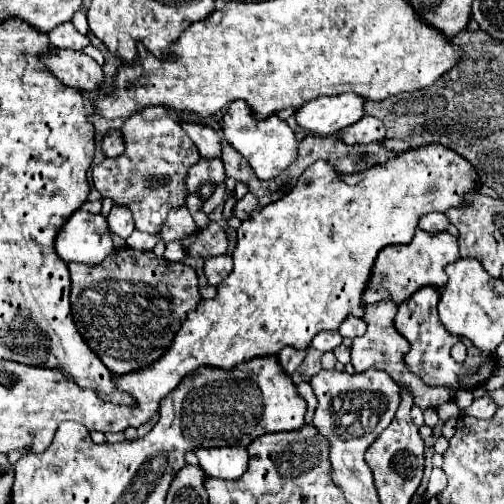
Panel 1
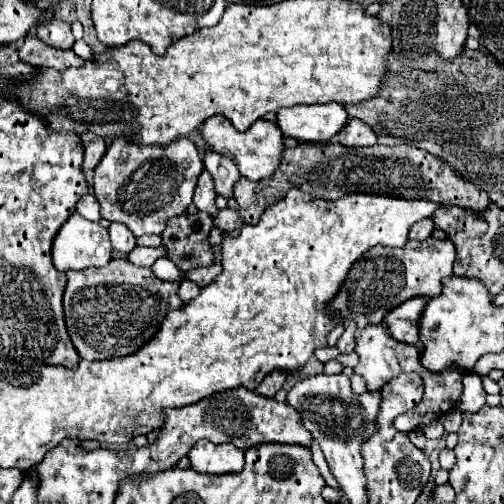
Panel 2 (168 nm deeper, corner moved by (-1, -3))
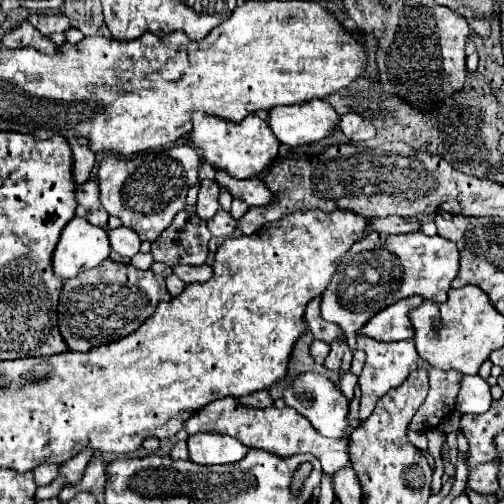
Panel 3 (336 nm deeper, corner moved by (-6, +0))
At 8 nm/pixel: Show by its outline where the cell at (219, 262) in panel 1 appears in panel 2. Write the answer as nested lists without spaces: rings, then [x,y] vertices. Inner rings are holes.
[[[211,264],[211,266],[203,266],[203,268],[191,270],[187,278],[193,280],[195,284],[199,284],[199,286],[207,286],[207,284],[211,284],[221,272],[223,272],[221,264]]]

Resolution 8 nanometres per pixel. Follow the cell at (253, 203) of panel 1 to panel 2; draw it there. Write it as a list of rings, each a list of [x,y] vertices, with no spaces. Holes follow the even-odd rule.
[[[231,208],[219,210],[219,214],[215,216],[215,226],[221,228],[221,230],[225,230],[225,232],[239,230],[243,226],[243,220],[241,220],[239,210],[231,210]]]

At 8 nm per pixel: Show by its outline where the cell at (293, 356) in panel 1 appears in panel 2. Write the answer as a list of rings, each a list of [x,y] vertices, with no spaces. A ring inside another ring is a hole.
[[[275,370],[275,372],[271,372],[271,374],[267,374],[265,378],[263,378],[263,382],[255,388],[255,392],[261,392],[261,394],[265,394],[265,396],[275,396],[279,390],[281,390],[281,386],[283,386],[283,382],[287,380],[287,376],[289,376],[289,372],[287,370]]]

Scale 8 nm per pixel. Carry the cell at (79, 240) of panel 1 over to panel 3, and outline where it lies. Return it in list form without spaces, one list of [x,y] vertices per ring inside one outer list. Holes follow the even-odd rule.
[[[72,217],[62,229],[60,241],[52,253],[52,271],[62,281],[76,277],[84,269],[98,267],[110,255],[104,229],[90,225],[82,217]]]

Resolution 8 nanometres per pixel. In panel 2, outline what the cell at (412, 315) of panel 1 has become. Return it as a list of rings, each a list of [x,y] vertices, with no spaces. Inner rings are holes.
[[[415,298],[403,302],[399,308],[391,310],[385,316],[391,336],[399,342],[413,344],[421,354],[423,354],[423,342],[419,340],[419,322],[425,306],[427,306],[427,298]]]

